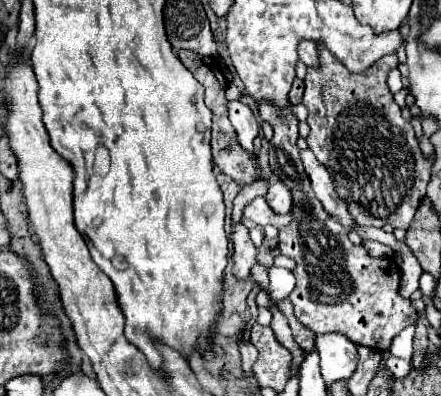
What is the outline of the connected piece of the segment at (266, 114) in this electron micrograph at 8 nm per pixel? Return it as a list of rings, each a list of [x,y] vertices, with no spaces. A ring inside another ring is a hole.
[[[259,102],[257,106],[259,106],[261,120],[271,124],[273,132],[275,132],[273,138],[269,140],[271,170],[285,186],[289,186],[289,190],[293,194],[293,210],[291,210],[293,222],[279,230],[279,248],[285,256],[289,256],[297,262],[297,268],[293,270],[293,274],[297,278],[297,286],[289,296],[295,306],[295,318],[305,328],[309,328],[313,334],[343,332],[343,334],[349,334],[349,338],[353,338],[353,342],[357,342],[361,346],[387,352],[393,338],[405,326],[409,326],[417,320],[417,310],[413,308],[413,302],[399,294],[399,280],[401,280],[399,266],[391,258],[371,258],[363,246],[355,246],[347,238],[347,230],[335,218],[329,218],[329,214],[325,214],[321,202],[315,198],[315,194],[311,190],[309,176],[307,176],[301,156],[299,156],[299,146],[297,146],[299,120],[293,114],[293,106],[291,104],[275,106],[269,102]]]

